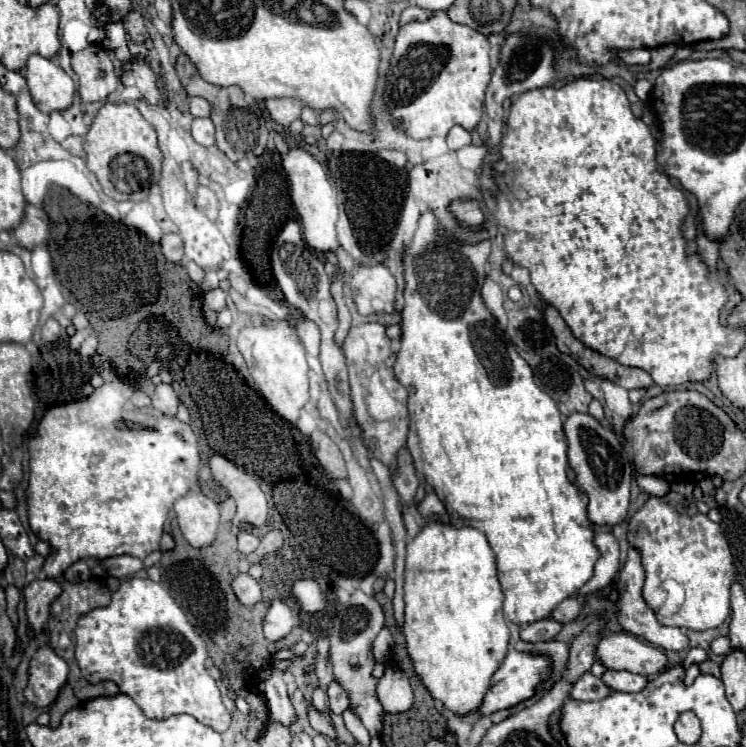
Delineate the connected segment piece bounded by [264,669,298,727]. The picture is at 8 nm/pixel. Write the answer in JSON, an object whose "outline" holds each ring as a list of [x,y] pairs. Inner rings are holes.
{"outline":[[[272,669],[270,677],[264,681],[264,697],[268,701],[272,721],[276,721],[284,727],[290,727],[292,723],[296,723],[298,715],[290,703],[286,683],[282,681],[282,671]]]}

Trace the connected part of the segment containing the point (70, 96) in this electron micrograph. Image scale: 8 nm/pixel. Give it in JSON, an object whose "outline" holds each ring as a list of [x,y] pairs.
{"outline":[[[32,55],[26,65],[26,81],[34,105],[42,113],[64,111],[74,101],[74,83],[56,61]]]}

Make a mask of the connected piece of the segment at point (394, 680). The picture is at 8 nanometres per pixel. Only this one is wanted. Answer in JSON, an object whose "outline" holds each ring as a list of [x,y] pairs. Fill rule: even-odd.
{"outline":[[[388,665],[378,681],[378,697],[386,713],[408,711],[414,703],[414,695],[406,673],[394,665]]]}

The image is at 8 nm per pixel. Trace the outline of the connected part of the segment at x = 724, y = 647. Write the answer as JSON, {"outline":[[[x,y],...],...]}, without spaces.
{"outline":[[[716,637],[712,641],[712,653],[714,655],[728,655],[730,653],[730,639],[728,637]]]}

